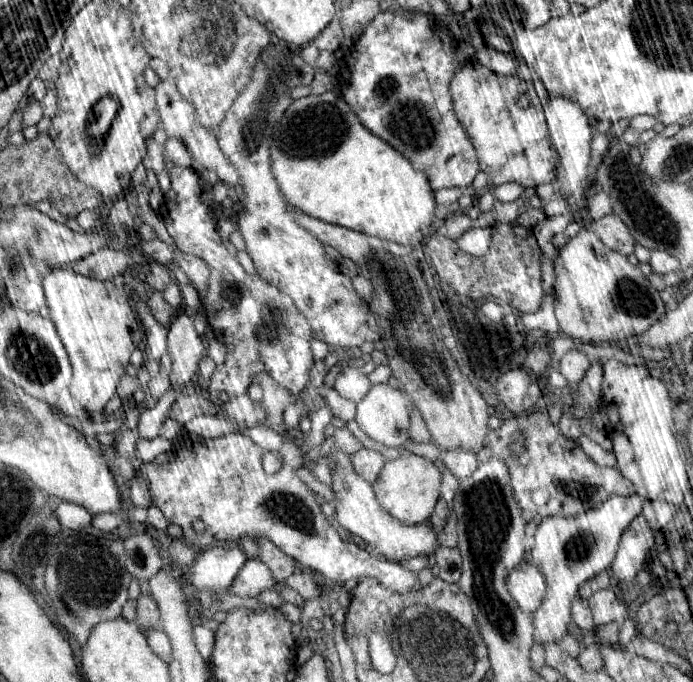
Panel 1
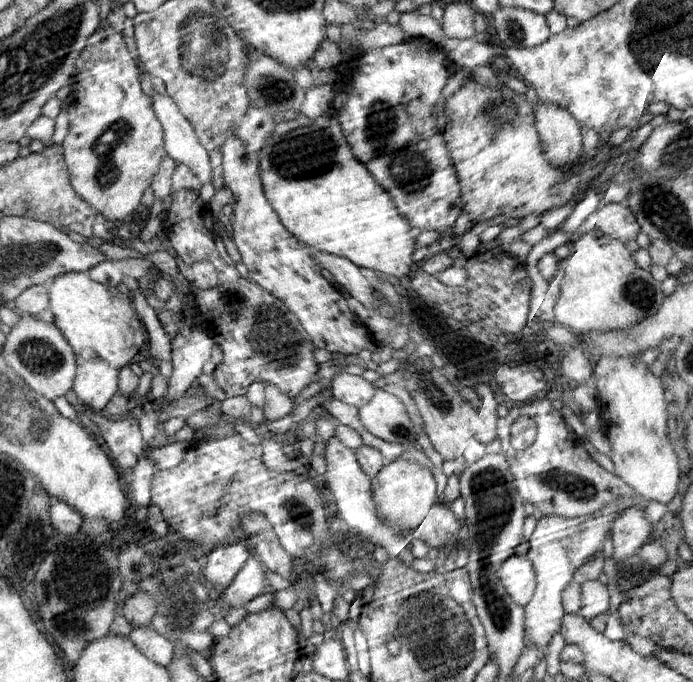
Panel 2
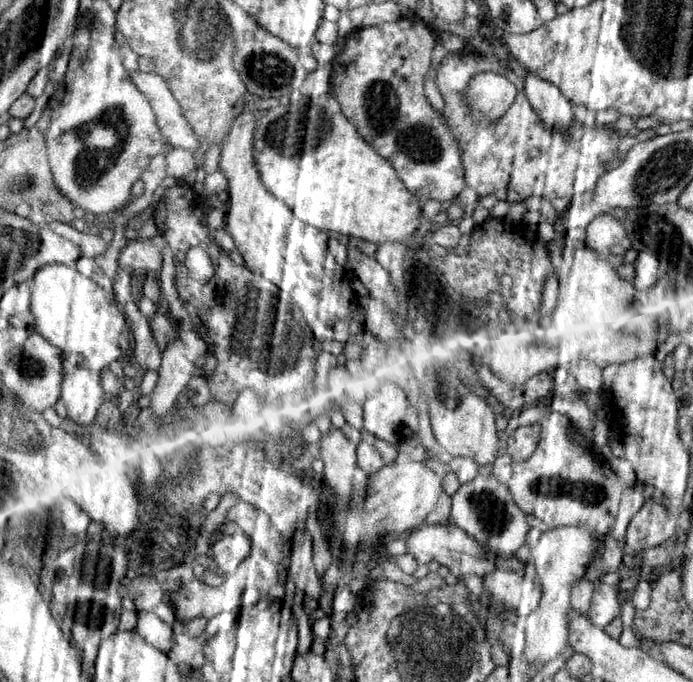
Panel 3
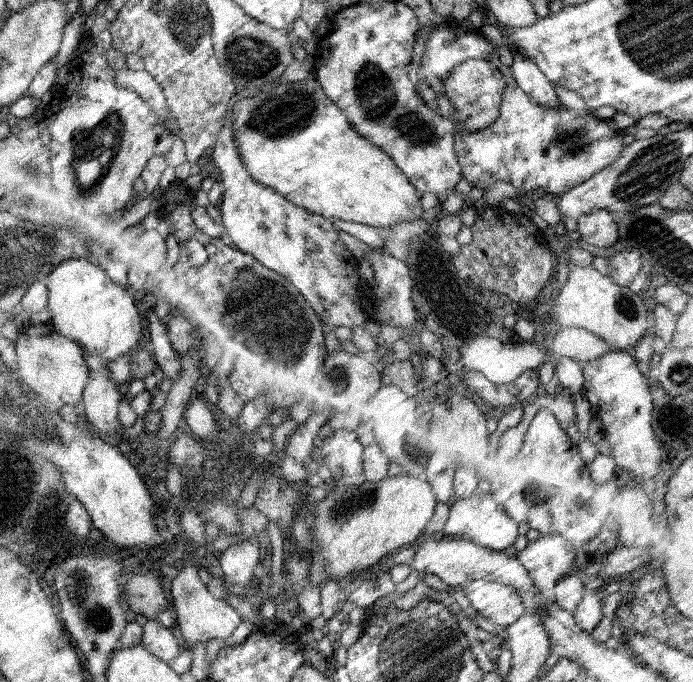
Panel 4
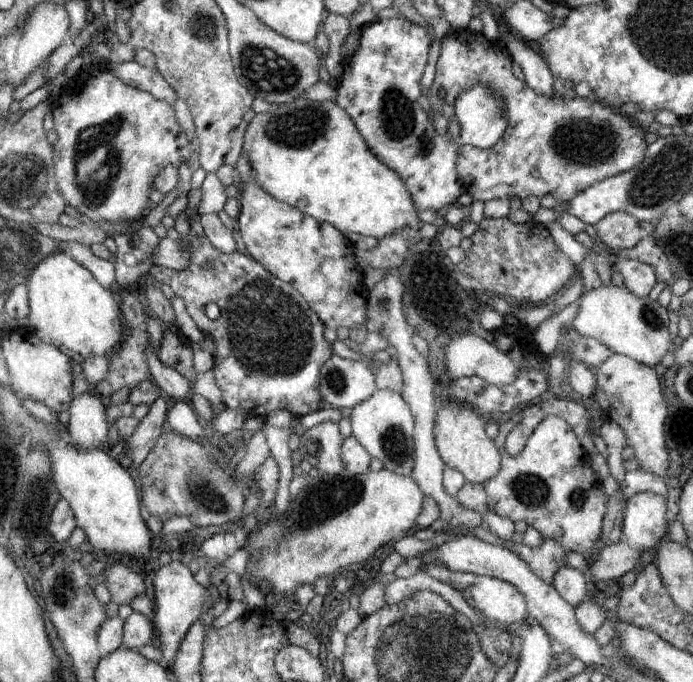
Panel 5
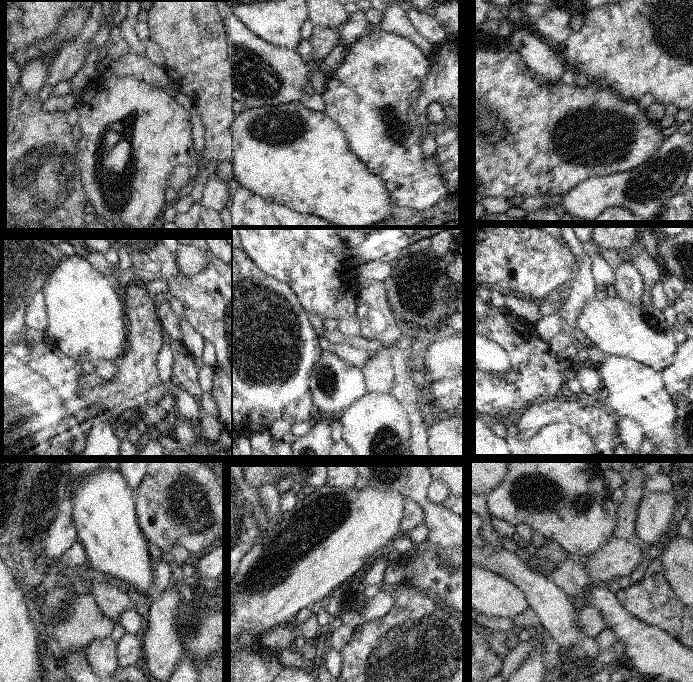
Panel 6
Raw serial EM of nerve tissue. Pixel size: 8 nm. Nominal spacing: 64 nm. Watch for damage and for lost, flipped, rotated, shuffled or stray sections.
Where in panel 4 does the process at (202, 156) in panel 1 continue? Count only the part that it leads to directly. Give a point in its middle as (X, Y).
(141, 81)

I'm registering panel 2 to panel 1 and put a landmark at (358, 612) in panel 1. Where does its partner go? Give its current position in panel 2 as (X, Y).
(373, 595)

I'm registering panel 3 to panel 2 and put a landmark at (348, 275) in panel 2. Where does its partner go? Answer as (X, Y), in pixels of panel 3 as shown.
(352, 252)

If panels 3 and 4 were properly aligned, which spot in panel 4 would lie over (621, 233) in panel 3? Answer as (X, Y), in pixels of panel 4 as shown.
(608, 227)

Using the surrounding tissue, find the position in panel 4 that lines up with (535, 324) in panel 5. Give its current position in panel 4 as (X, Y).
(528, 319)

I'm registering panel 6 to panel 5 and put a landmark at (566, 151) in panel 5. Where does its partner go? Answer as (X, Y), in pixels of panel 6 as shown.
(572, 148)

